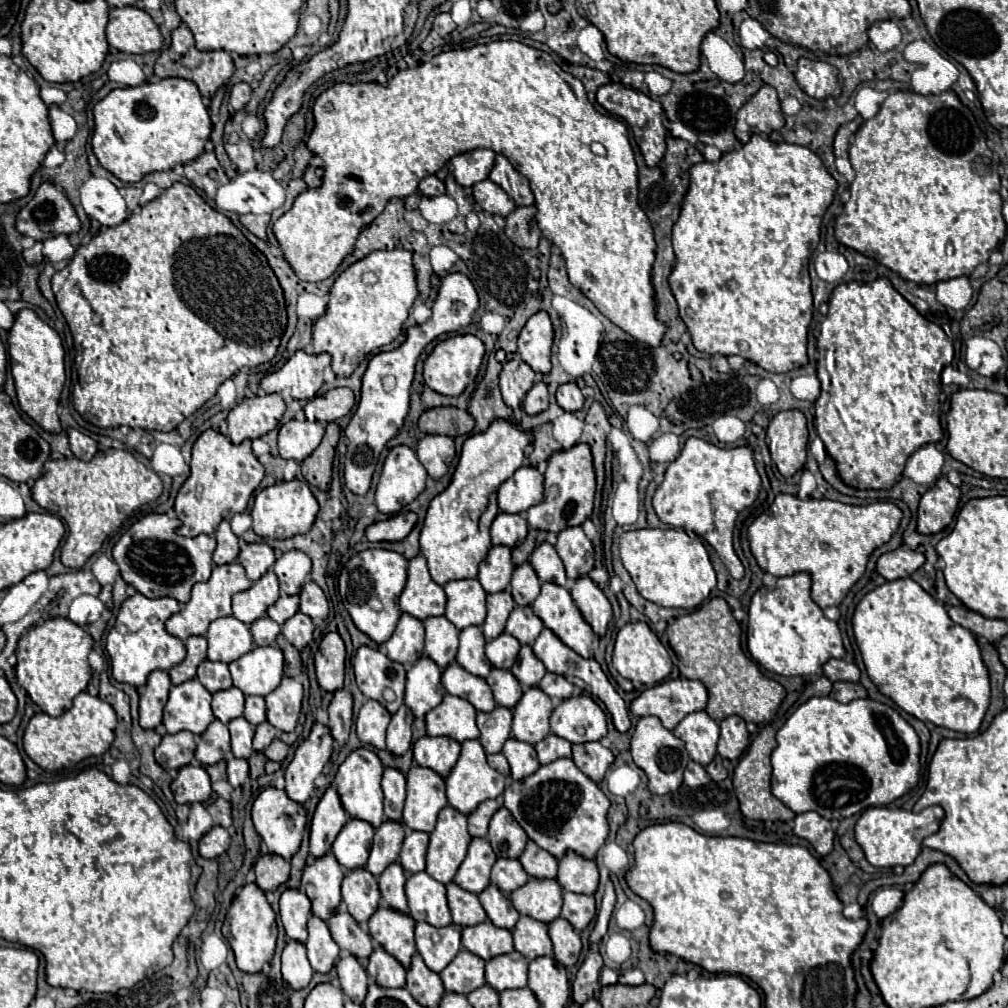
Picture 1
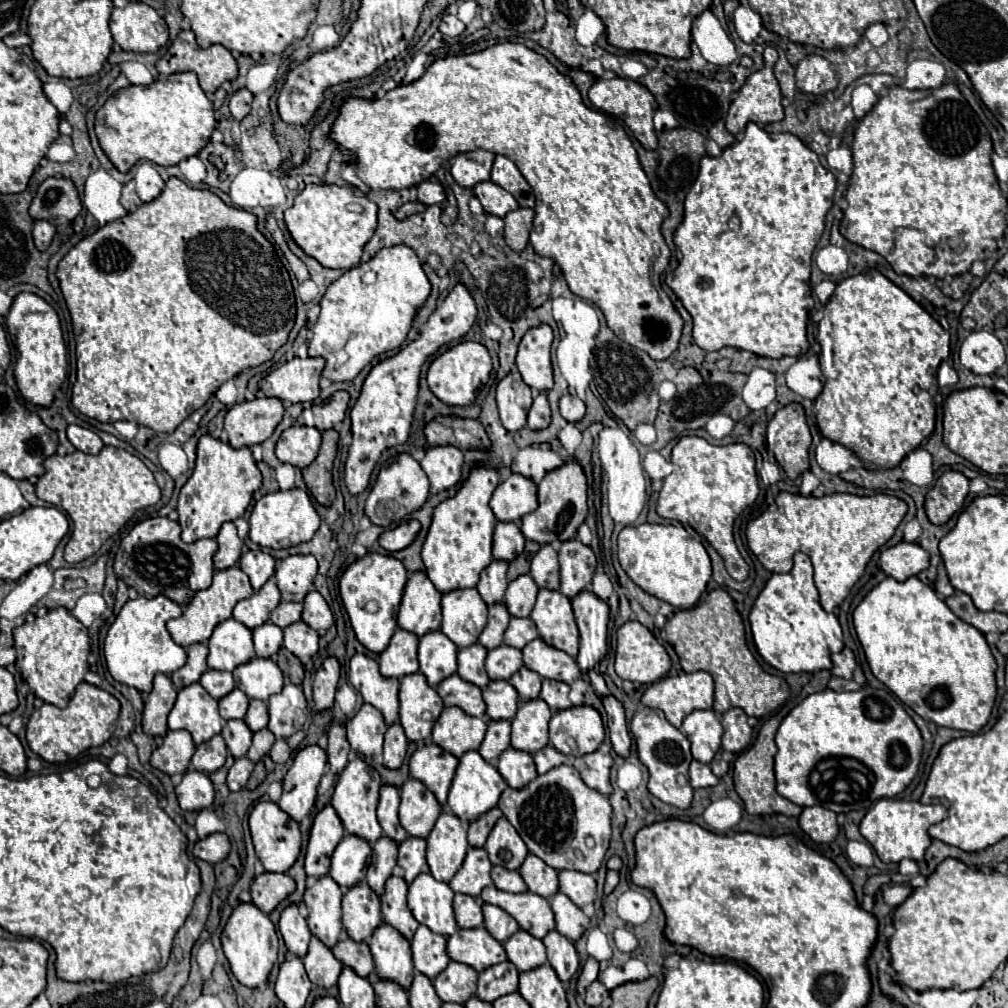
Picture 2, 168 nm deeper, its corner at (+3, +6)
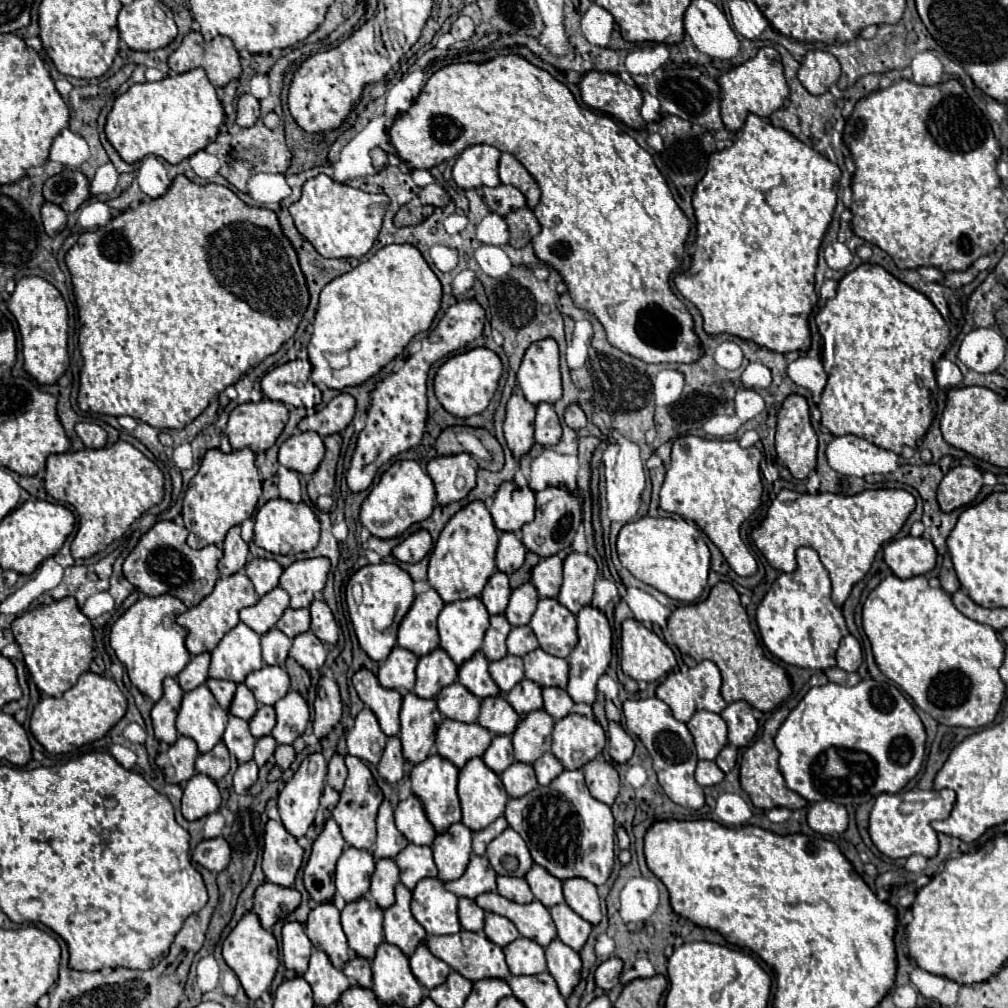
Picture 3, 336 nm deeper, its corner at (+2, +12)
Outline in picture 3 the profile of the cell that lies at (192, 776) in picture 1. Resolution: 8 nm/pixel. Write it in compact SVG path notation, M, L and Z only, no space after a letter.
M195 774L183 788L181 798L181 812L187 820L203 818L215 812L221 804L221 794L215 780L207 778L205 774Z

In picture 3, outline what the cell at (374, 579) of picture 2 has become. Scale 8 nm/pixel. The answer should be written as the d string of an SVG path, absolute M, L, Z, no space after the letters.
M389 562L367 564L349 578L345 596L347 596L349 616L353 614L353 628L361 648L369 654L371 660L375 662L385 660L391 648L395 646L397 626L415 598L411 576L397 564L389 564Z

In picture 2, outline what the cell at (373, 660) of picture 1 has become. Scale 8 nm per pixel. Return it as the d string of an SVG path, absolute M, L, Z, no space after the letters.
M356 654L350 660L350 670L348 670L348 680L350 684L362 694L366 704L372 704L378 708L384 716L384 722L392 726L398 722L398 680L386 680L380 670L376 660Z

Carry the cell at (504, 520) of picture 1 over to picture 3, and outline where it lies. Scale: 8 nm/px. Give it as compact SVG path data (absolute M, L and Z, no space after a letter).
M499 534L497 546L497 570L513 574L525 560L525 546L517 534Z

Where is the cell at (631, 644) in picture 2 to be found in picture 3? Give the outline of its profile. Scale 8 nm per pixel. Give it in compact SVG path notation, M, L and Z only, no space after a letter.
M623 620L621 668L633 680L653 682L663 678L675 664L673 650L637 620Z

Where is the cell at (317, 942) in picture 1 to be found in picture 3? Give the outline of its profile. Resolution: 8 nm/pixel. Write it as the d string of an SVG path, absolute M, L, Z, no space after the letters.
M315 950L311 954L309 968L303 974L303 978L313 988L315 1004L321 1006L329 1006L331 1002L339 1000L341 992L345 992L351 986L349 978L339 968L331 966L331 960L327 958L327 954L323 954L323 950Z

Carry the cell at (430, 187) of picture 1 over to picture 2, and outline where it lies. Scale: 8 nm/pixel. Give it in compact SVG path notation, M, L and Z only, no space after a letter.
M426 180L426 182L418 184L418 202L422 202L424 206L434 206L434 204L440 204L444 200L446 200L444 188L438 182Z

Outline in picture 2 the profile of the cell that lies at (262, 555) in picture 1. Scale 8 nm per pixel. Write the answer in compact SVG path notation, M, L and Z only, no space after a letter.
M250 550L250 552L242 554L238 566L240 566L242 572L248 574L254 592L258 592L268 582L268 578L274 576L276 560L270 554L262 552L262 550L256 550L256 552Z

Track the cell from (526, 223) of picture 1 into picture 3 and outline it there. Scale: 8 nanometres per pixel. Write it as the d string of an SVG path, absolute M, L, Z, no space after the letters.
M519 208L519 210L513 210L511 214L505 216L505 222L509 226L509 244L513 248L523 248L525 244L529 244L541 230L533 210L529 208Z

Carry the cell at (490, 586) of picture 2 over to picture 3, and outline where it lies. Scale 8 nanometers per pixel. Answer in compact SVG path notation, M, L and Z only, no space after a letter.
M497 570L487 580L487 586L481 592L481 600L483 600L485 608L489 610L489 614L503 614L507 608L507 602L509 602L509 594L511 594L509 576Z

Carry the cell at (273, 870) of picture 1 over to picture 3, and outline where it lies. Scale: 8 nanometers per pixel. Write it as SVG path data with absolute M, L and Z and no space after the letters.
M263 882L255 890L253 912L259 916L263 928L271 930L273 924L293 912L301 902L301 894L297 888L287 886L271 886L271 882Z

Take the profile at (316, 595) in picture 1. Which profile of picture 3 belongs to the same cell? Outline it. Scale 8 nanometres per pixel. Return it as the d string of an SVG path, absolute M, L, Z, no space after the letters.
M315 598L315 602L311 602L311 632L327 646L337 644L339 628L335 624L335 618L333 618L327 602L321 598Z

